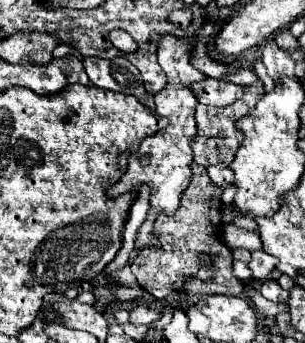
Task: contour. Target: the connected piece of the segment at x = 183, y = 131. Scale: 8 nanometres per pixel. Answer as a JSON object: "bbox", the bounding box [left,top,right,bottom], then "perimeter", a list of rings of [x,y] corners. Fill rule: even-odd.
{"bbox":[107,35,205,265],"perimeter":[[[165,35],[163,39],[159,39],[157,55],[159,55],[159,65],[167,75],[167,85],[155,95],[155,105],[157,105],[155,111],[169,119],[169,127],[159,131],[159,135],[147,137],[141,143],[139,151],[135,155],[131,155],[129,169],[123,175],[123,179],[107,189],[107,197],[111,197],[111,199],[119,197],[119,195],[125,195],[125,193],[137,193],[141,189],[141,185],[147,185],[149,193],[151,193],[151,197],[149,197],[151,209],[147,213],[147,221],[139,227],[139,235],[135,239],[135,251],[131,253],[129,265],[133,263],[133,259],[145,247],[159,247],[157,237],[153,233],[155,219],[157,219],[159,213],[165,213],[165,215],[171,217],[177,211],[177,207],[181,203],[181,193],[187,189],[187,185],[191,181],[191,167],[189,167],[193,163],[191,141],[197,135],[197,123],[193,119],[193,113],[195,113],[195,107],[197,107],[197,99],[191,93],[191,83],[193,83],[193,79],[203,79],[205,77],[201,71],[197,71],[189,63],[193,45],[195,45],[195,39],[177,39],[173,35]],[[141,157],[147,157],[149,161],[143,165]]]}

